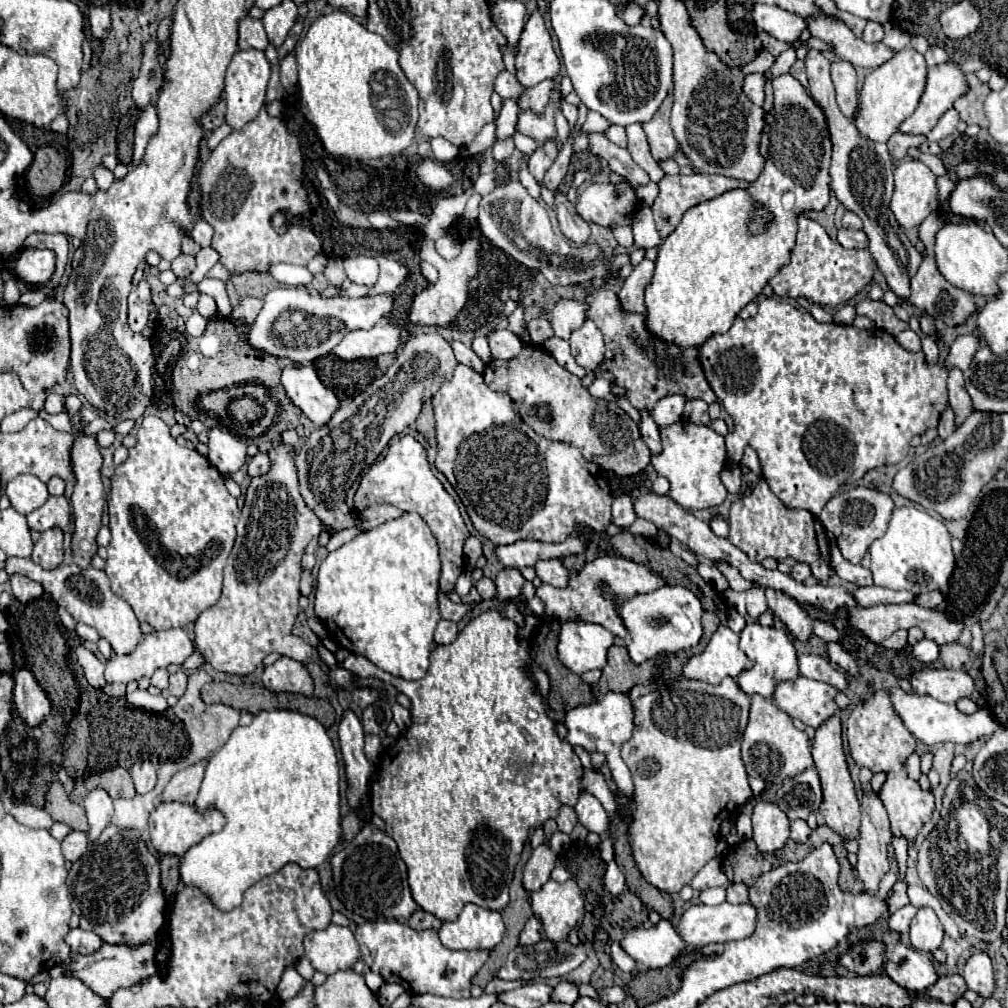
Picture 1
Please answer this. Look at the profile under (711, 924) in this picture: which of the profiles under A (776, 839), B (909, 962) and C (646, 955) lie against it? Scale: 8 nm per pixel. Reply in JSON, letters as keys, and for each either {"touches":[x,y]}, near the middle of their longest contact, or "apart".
{"A":"apart","B":"apart","C":{"touches":[682,938]}}

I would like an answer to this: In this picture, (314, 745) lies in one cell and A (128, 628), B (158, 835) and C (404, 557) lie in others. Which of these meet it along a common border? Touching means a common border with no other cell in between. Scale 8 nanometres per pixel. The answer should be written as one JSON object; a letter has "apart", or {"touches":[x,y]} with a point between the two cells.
{"A":"apart","B":{"touches":[213,832]},"C":"apart"}

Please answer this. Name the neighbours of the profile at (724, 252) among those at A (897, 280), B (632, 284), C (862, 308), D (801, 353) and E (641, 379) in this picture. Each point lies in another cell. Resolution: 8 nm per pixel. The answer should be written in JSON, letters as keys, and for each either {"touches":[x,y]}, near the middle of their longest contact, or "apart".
{"A":{"touches":[829,135]},"B":{"touches":[647,286]},"C":"apart","D":{"touches":[720,332]},"E":{"touches":[664,339]}}

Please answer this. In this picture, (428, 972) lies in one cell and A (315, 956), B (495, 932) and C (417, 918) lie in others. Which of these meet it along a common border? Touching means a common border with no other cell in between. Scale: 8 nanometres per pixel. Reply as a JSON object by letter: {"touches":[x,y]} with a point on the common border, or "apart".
{"A":{"touches":[358,945]},"B":{"touches":[458,949]},"C":{"touches":[419,930]}}

